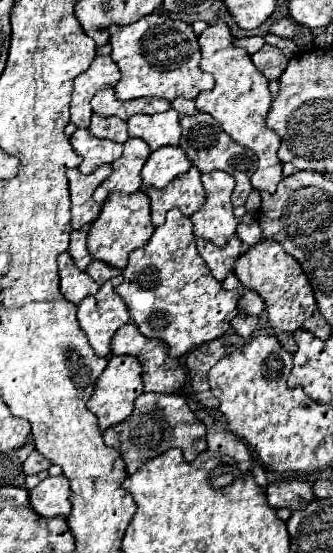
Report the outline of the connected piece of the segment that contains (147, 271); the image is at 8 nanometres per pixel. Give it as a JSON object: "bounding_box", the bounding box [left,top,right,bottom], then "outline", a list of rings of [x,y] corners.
{"bounding_box":[118,209,240,357],"outline":[[[178,209],[168,211],[166,223],[154,231],[152,239],[148,241],[148,247],[142,247],[130,253],[130,259],[126,269],[122,271],[122,277],[124,277],[124,283],[120,285],[118,293],[124,297],[128,311],[132,315],[132,321],[138,325],[142,335],[162,339],[168,345],[172,357],[182,357],[194,347],[222,337],[230,329],[230,321],[238,315],[240,295],[232,291],[222,291],[220,281],[212,277],[204,259],[196,251],[192,221],[184,217]]]}

